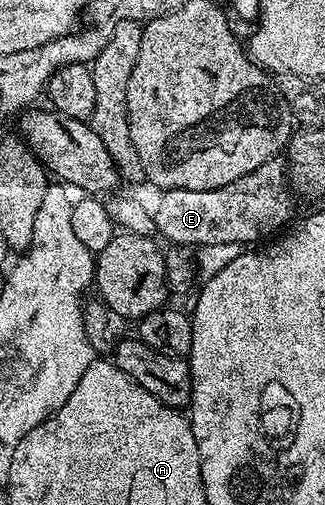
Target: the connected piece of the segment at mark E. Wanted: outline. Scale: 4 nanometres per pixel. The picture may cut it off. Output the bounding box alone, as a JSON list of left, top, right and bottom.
[153,157,295,248]

